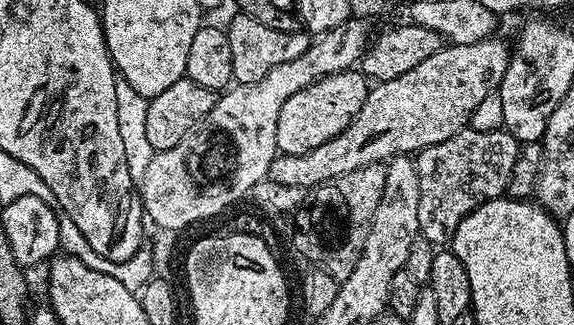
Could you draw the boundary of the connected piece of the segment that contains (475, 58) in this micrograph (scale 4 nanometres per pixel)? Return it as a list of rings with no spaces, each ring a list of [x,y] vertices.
[[[499,38],[481,40],[471,44],[450,44],[443,46],[432,58],[420,62],[408,74],[400,74],[400,78],[392,78],[375,83],[367,91],[364,98],[364,106],[352,118],[352,122],[336,138],[324,142],[324,146],[316,146],[316,150],[308,150],[308,154],[281,154],[275,156],[270,167],[269,179],[286,186],[304,187],[313,190],[319,184],[328,182],[332,178],[340,178],[340,174],[349,174],[352,170],[360,170],[369,164],[389,162],[396,156],[417,154],[423,148],[435,146],[452,137],[462,128],[469,125],[472,118],[472,110],[484,102],[484,98],[495,95],[502,84],[504,74],[508,70],[511,45],[505,44]]]

